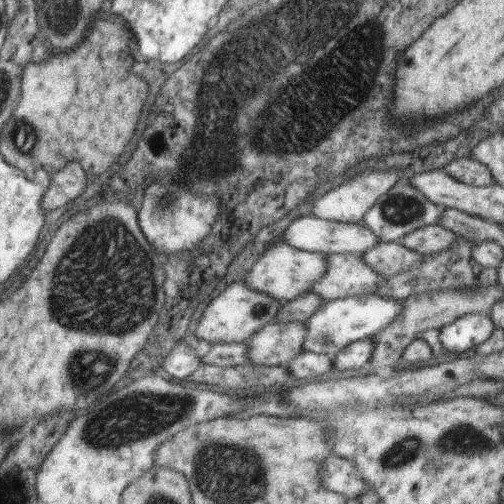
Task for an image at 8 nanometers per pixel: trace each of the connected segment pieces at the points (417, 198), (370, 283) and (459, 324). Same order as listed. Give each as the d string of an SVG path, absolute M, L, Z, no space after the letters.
M408 182L396 183L385 195L382 195L376 204L363 216L362 223L366 225L382 242L400 243L404 237L424 228L426 225L436 225L442 218L443 208L435 205L428 197L425 197L418 189Z
M326 255L324 260L327 270L310 290L321 296L324 302L370 295L387 279L369 267L360 255Z
M468 313L443 326L439 331L439 339L444 350L448 352L466 352L487 341L494 329L495 324L490 317L480 313Z

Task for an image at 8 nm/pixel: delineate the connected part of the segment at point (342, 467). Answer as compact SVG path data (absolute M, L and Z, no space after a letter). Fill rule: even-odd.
M336 454L330 455L323 462L321 483L324 488L341 494L347 499L358 500L369 489L369 484L362 480L355 463Z

